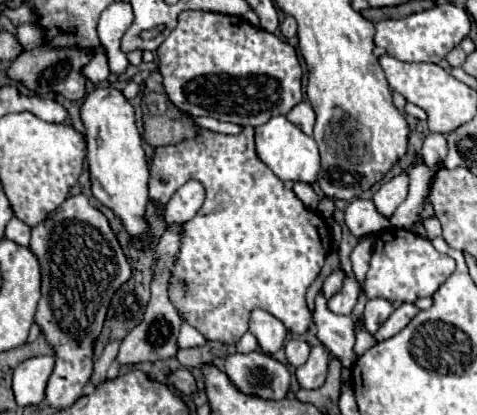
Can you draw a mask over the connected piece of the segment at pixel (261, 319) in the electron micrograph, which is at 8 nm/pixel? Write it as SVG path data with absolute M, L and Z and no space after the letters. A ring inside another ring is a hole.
M265 310L251 312L249 332L257 338L261 352L269 354L269 356L273 356L277 350L281 350L285 344L285 338L287 338L285 324Z

